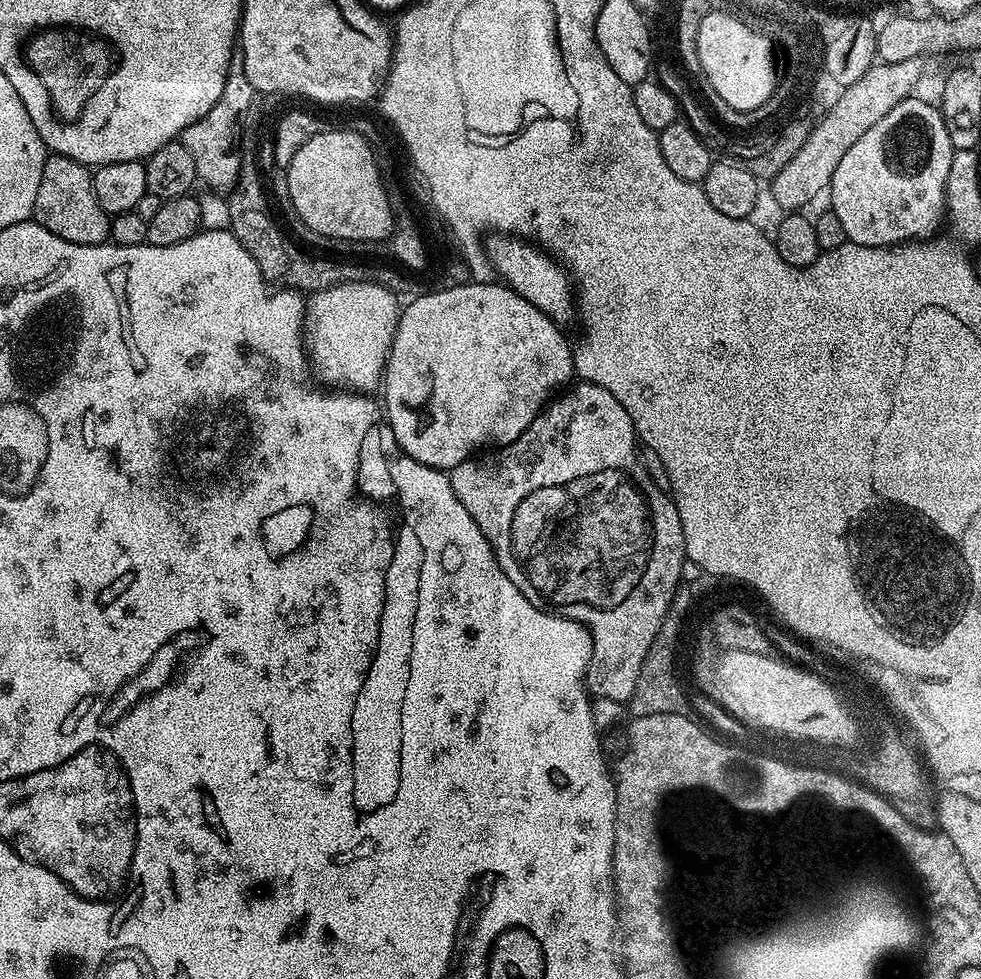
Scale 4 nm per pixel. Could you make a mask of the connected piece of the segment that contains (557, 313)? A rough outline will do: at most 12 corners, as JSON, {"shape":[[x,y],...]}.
{"shape":[[519,236],[487,241],[493,273],[561,326],[574,316],[564,265]]}

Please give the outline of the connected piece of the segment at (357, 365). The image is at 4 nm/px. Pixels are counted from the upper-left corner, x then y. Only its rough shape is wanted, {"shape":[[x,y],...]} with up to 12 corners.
{"shape":[[381,284],[311,293],[311,371],[381,387],[402,304]]}

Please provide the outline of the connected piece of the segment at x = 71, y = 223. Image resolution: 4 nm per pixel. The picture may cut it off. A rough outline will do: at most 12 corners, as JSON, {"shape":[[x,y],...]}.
{"shape":[[44,161],[34,220],[66,242],[102,244],[110,217],[92,172]]}

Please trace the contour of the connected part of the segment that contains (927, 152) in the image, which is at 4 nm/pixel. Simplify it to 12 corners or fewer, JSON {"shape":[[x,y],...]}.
{"shape":[[909,98],[838,162],[830,210],[853,244],[945,223],[954,149]]}

